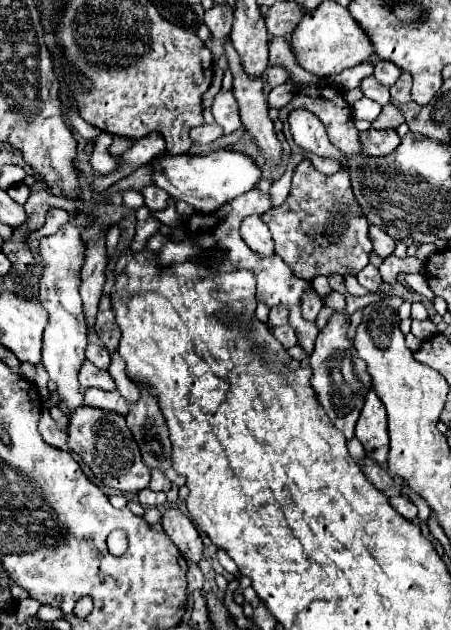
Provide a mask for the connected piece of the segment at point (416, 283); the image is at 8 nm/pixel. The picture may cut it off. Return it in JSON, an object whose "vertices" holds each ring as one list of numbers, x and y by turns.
{"vertices":[[417,273,417,275,407,275,405,281,407,281,407,285,409,285,413,291,425,295,427,299,433,299,433,293,431,293,431,289,429,289,429,285,427,285,427,281,425,281,425,277,423,277,421,273]]}

